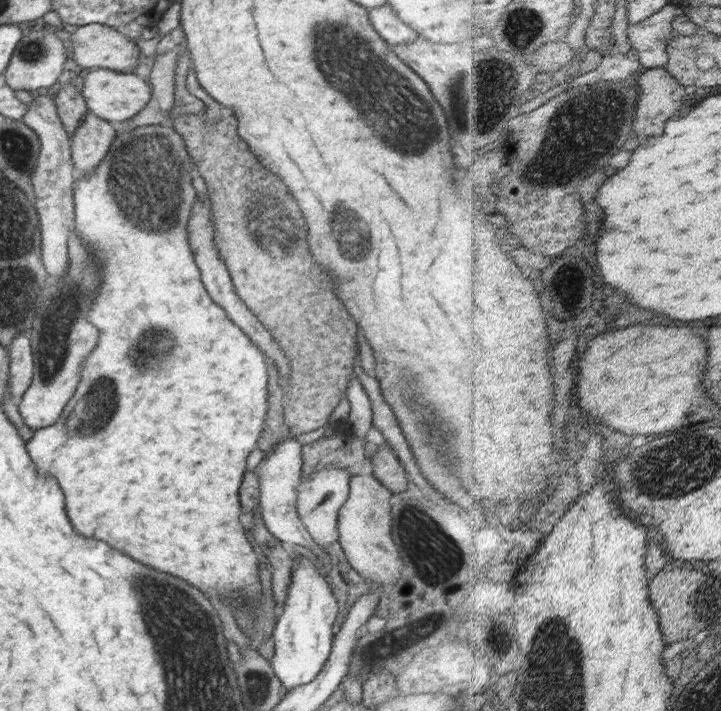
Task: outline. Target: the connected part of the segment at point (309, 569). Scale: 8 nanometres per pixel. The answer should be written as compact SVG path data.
M297 555L297 559L287 590L286 604L278 615L272 632L275 653L270 660L271 668L287 692L312 682L324 669L324 664L331 655L334 641L332 626L338 614L336 597L318 571L316 563L302 555Z

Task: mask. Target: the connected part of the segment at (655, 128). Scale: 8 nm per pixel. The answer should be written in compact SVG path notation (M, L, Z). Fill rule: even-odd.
M668 67L649 68L635 77L641 97L636 132L644 138L662 136L668 120L684 106L686 85Z

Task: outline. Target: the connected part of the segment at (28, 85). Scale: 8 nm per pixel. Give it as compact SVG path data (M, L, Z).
M46 26L41 30L33 29L17 44L8 68L3 72L5 84L22 95L27 95L31 90L38 90L38 88L49 88L58 81L58 77L64 70L64 62L66 62L66 47L54 34L54 28Z

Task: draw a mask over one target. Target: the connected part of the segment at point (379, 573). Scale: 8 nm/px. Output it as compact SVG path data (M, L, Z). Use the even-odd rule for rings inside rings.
M360 474L350 478L349 495L346 502L342 505L338 517L339 542L345 552L348 564L360 574L363 580L378 586L393 586L400 578L403 562L397 544L390 533L390 530L392 530L390 525L390 522L392 522L390 513L392 505L390 505L389 500L392 492L384 487L382 483L374 475Z

